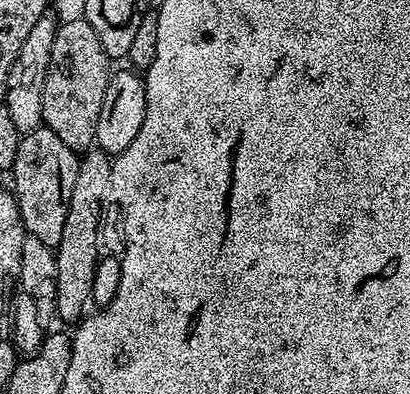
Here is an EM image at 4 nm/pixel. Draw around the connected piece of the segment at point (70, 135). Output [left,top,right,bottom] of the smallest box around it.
[42,18,112,154]

